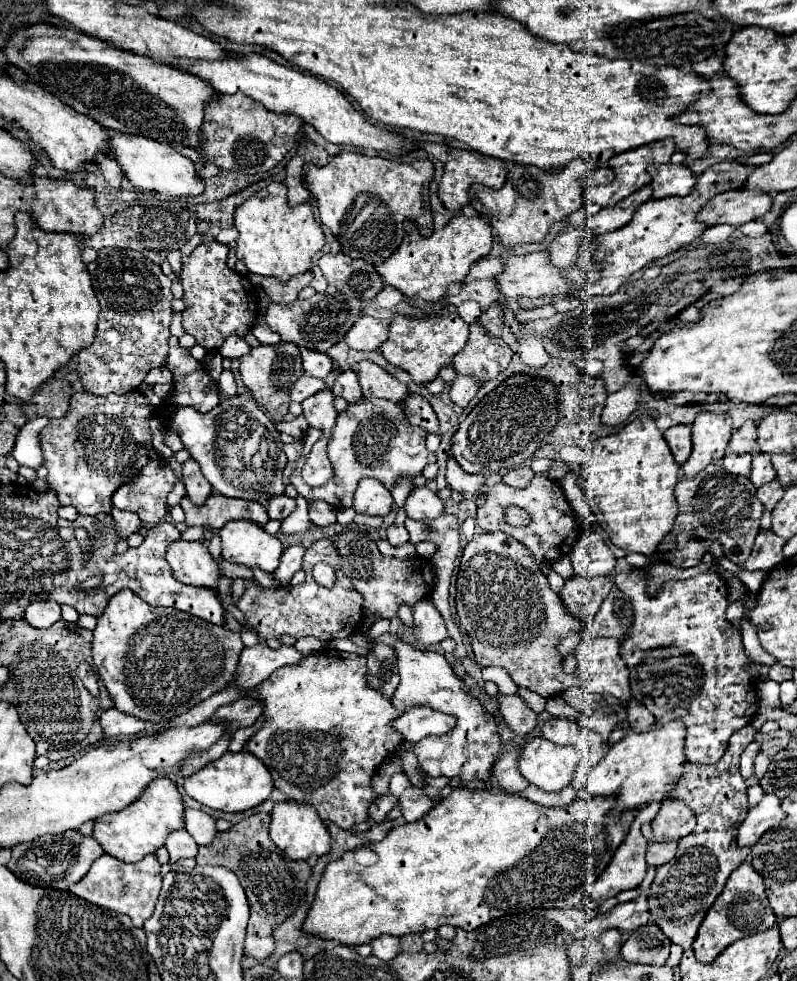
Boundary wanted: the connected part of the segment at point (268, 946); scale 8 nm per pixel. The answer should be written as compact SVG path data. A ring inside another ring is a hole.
M255 813L239 823L235 823L229 831L223 831L215 837L211 845L199 847L195 857L197 865L229 867L237 873L251 907L251 919L245 937L245 955L265 961L275 951L273 929L281 925L289 915L297 911L305 897L305 883L311 875L311 867L307 861L293 861L279 851L269 839L269 813Z

